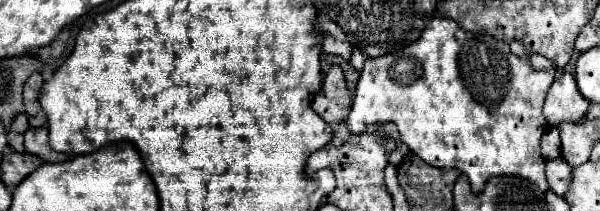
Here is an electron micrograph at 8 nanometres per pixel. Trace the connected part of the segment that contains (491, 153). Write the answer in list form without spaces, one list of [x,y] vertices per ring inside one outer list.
[[[432,16],[426,20],[426,28],[418,40],[398,52],[366,60],[346,124],[352,134],[360,134],[370,124],[394,122],[402,142],[414,154],[432,166],[456,168],[464,172],[470,178],[472,192],[482,192],[490,176],[502,174],[528,178],[536,182],[542,192],[546,192],[546,160],[540,154],[540,138],[550,126],[542,114],[542,104],[554,76],[556,68],[534,70],[524,58],[514,56],[508,42],[494,40],[490,36],[476,38],[474,34],[458,28],[454,20]]]

